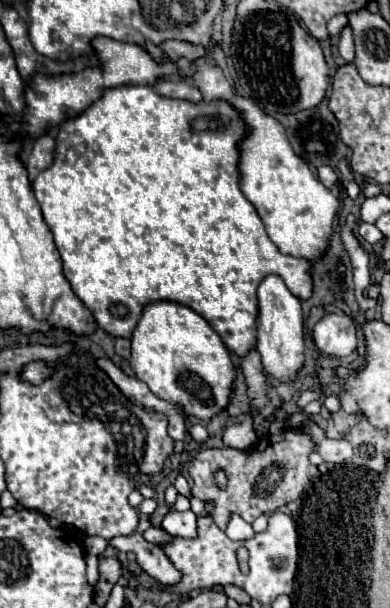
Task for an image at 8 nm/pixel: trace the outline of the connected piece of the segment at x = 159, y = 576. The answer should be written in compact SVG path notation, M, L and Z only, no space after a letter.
M141 516L141 522L137 530L129 536L115 536L109 540L109 544L121 552L135 552L137 564L155 580L161 584L175 586L181 580L181 572L171 564L167 554L161 546L155 546L143 538L143 532L151 526L149 516Z

